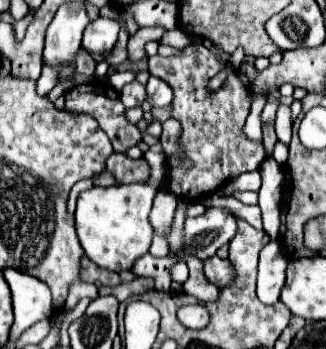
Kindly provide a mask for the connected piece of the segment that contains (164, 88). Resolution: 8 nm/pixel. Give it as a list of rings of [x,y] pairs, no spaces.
[[[151,77],[147,83],[147,101],[151,103],[151,107],[167,107],[171,105],[171,99],[173,91],[169,89],[169,85],[157,77]]]

